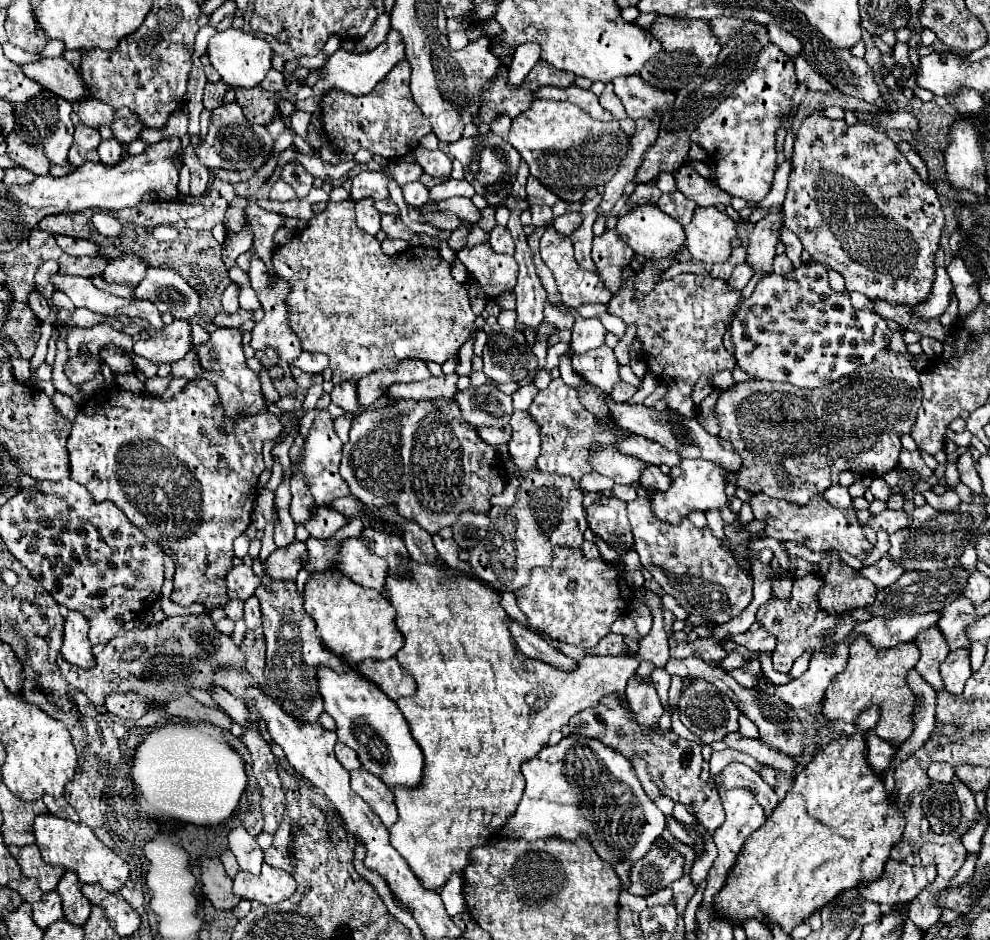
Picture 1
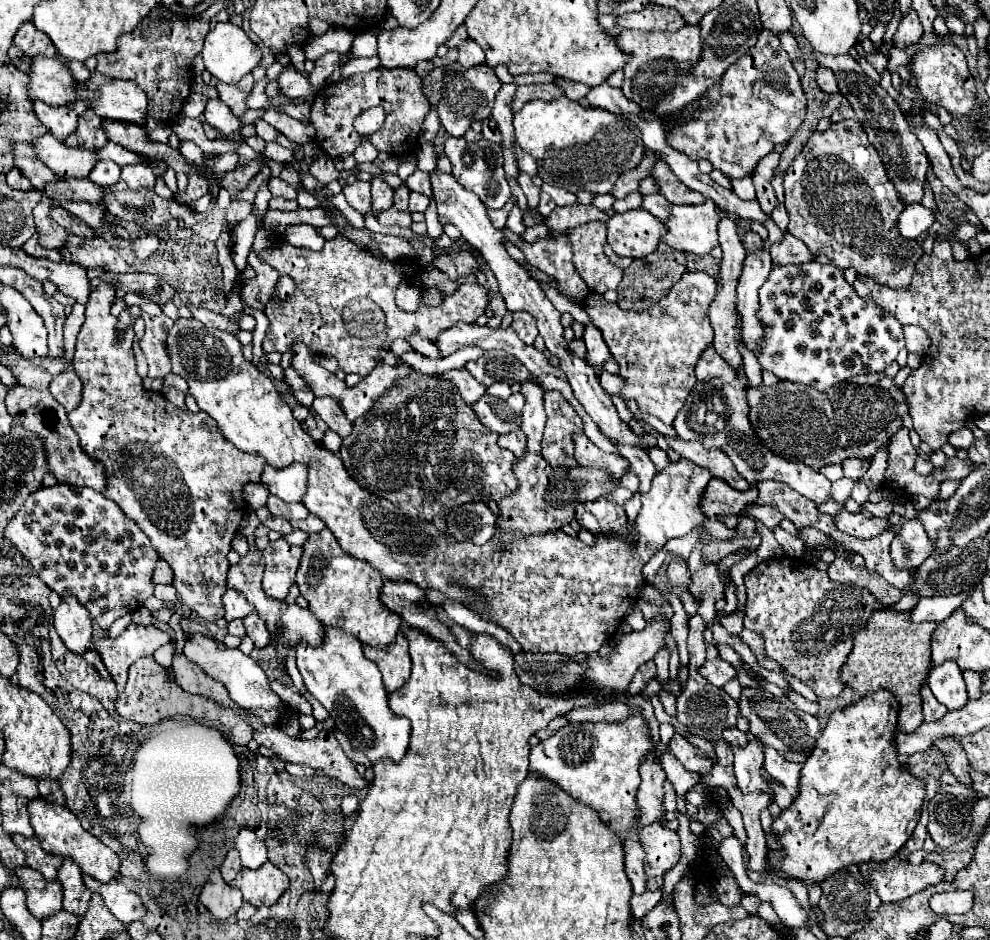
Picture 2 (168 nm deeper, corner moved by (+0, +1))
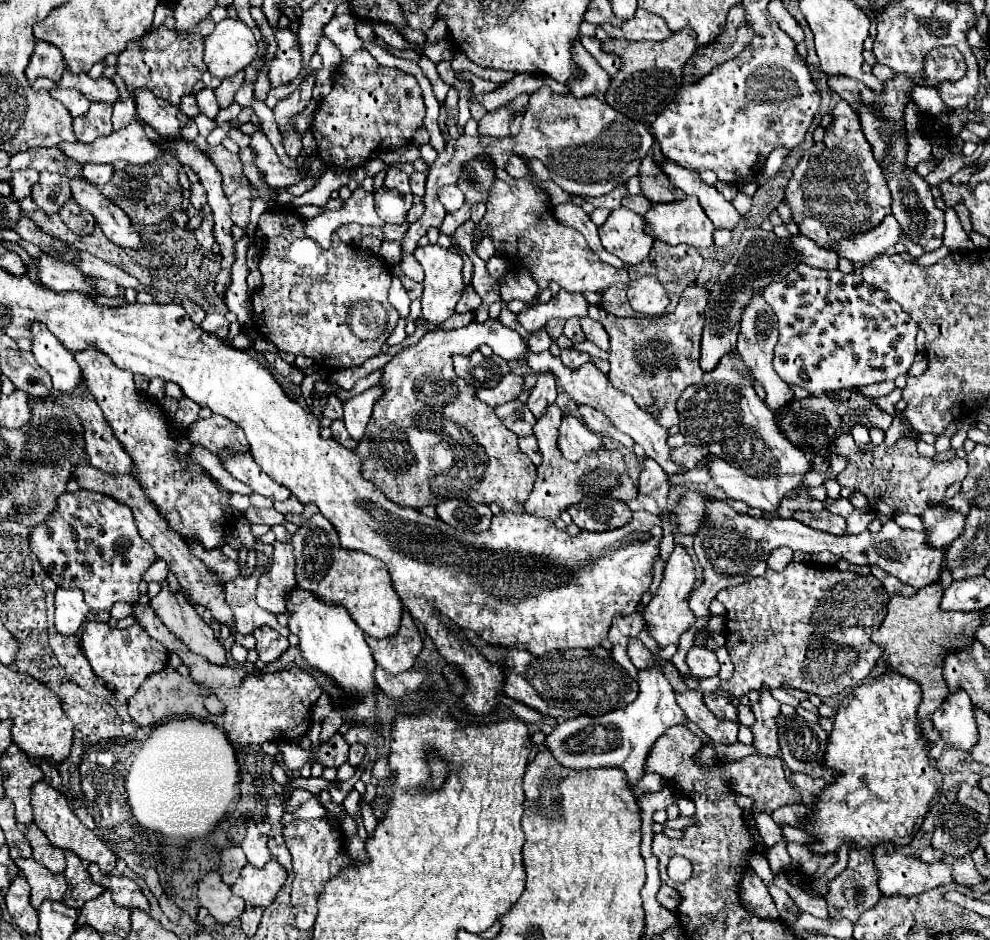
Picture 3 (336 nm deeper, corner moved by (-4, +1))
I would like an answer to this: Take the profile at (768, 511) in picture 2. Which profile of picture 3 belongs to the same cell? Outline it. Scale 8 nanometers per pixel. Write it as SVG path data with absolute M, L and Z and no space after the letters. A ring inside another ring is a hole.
M797 511L797 521L803 523L803 525L809 525L813 529L819 529L819 531L826 531L835 535L843 535L846 531L845 519L829 513L829 511L817 511L817 513Z

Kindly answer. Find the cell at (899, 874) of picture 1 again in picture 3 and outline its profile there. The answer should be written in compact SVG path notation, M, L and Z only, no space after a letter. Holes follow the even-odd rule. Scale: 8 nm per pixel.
M885 853L885 855L875 855L875 867L879 869L879 889L883 895L919 895L927 889L953 883L951 865L943 861L925 863L917 857L907 857L901 853Z

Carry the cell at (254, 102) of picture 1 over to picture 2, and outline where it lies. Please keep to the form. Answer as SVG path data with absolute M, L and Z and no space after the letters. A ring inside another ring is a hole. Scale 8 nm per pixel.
M247 75L243 77L243 81L235 83L235 85L227 85L227 83L217 83L217 91L219 91L219 97L223 103L227 103L231 107L231 111L237 115L237 117L243 117L243 113L247 111L247 97L253 89L253 75Z

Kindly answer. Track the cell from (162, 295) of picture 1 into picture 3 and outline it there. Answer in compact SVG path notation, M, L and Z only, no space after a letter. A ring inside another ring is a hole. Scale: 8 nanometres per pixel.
M39 253L37 257L33 257L33 263L37 267L37 279L41 283L51 285L55 291L81 291L81 293L91 293L93 291L93 283L79 273L79 269L75 269L75 265L65 265L61 261L55 261L53 257Z

